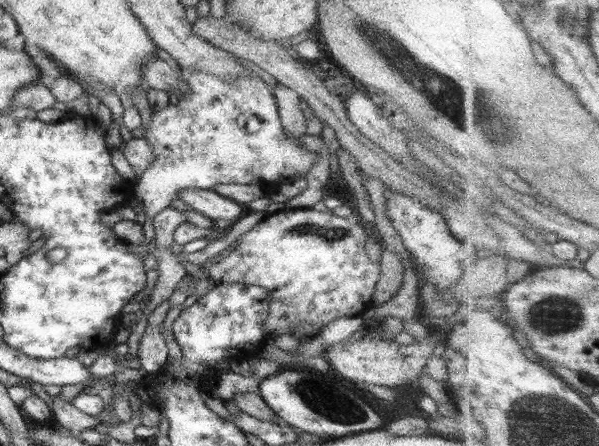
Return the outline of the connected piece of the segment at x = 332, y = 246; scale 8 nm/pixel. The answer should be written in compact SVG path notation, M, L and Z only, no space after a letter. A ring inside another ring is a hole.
M289 209L266 215L251 230L241 236L237 247L228 256L209 266L209 283L243 283L266 288L269 293L269 316L263 330L267 338L289 333L300 323L314 324L317 332L339 317L362 315L372 306L371 296L381 272L381 265L374 263L365 253L365 240L371 233L358 216L347 218L332 212L311 209Z

